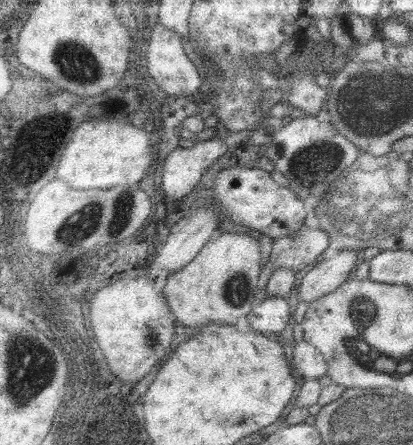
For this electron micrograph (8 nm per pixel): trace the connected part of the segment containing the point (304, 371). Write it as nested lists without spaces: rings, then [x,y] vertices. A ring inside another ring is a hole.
[[[303,340],[296,341],[292,352],[292,361],[290,361],[292,369],[296,369],[296,373],[303,380],[316,379],[325,375],[326,364],[323,355],[316,351],[314,347],[308,345]]]

